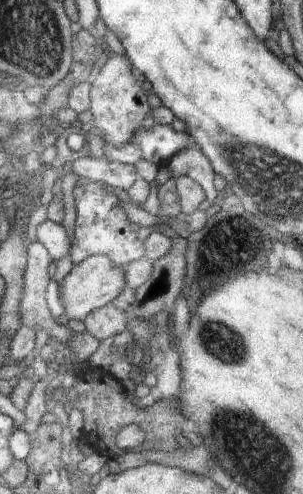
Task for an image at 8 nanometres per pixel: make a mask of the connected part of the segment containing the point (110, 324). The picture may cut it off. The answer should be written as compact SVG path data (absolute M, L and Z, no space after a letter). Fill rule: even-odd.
M112 304L93 310L84 322L90 334L98 340L120 334L128 326L126 312Z

